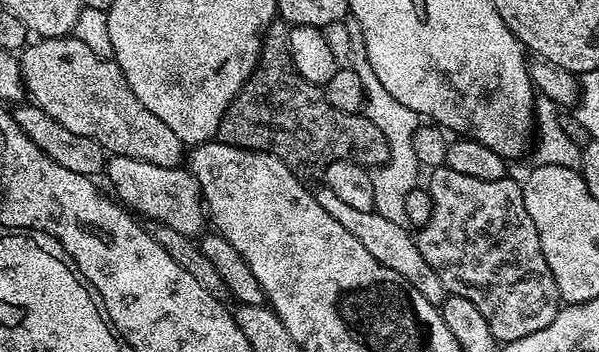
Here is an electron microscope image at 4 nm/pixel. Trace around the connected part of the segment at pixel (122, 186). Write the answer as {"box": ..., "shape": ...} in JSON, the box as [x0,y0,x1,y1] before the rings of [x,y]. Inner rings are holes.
{"box":[106,154,206,235],"shape":[[[109,154],[106,159],[106,176],[112,186],[111,194],[127,210],[143,217],[145,220],[153,219],[180,235],[205,234],[206,208],[204,197],[200,193],[198,181],[192,176],[191,170],[183,166],[163,167],[150,165],[150,161],[138,161],[138,157],[122,157]]]}

